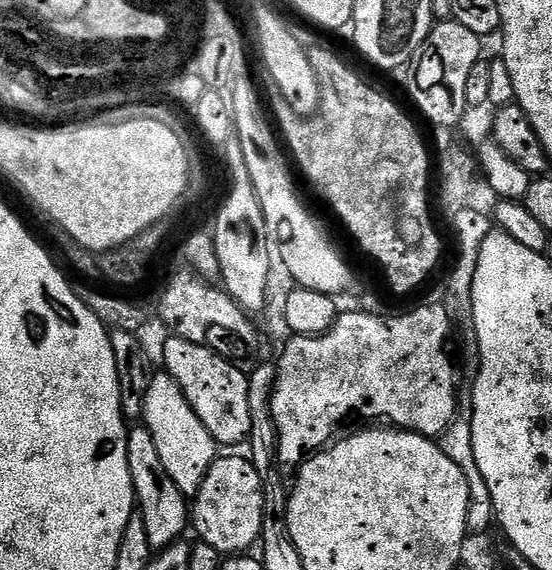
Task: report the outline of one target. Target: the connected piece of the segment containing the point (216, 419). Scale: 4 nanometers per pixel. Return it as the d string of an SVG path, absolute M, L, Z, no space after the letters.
M177 335L167 338L162 345L165 372L180 387L184 399L188 399L188 407L196 411L196 419L204 423L215 445L225 447L238 445L241 441L243 444L249 438L252 427L251 408L248 405L249 376L207 345L192 343Z

